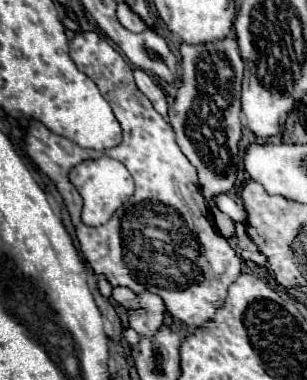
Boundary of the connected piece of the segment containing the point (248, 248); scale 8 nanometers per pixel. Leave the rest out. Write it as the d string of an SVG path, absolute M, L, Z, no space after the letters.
M245 241L245 243L237 243L239 245L239 249L243 251L243 255L247 257L247 259L251 259L255 265L267 265L267 257L251 243L251 241Z

